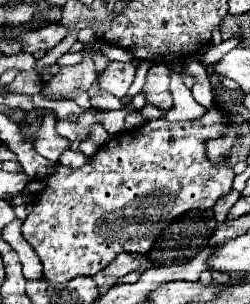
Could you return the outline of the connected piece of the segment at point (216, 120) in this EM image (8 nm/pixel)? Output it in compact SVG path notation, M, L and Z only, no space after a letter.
M210 108L202 118L198 120L186 120L186 122L168 122L164 118L160 120L152 120L152 122L144 122L142 126L134 128L134 134L132 132L124 132L120 136L114 136L110 142L106 142L96 156L92 156L88 160L88 164L84 164L82 168L66 168L66 166L60 166L56 174L44 178L44 190L40 190L38 194L34 194L34 212L24 220L22 224L22 236L28 240L28 244L36 250L42 266L44 266L44 280L48 282L68 282L76 276L94 276L98 274L100 270L104 270L104 266L108 266L118 254L122 252L138 252L138 254L146 254L152 250L154 242L158 240L158 236L162 234L164 228L168 228L174 220L178 220L180 216L188 214L188 212L196 212L196 210L210 210L214 208L216 200L220 200L222 196L226 196L230 190L232 190L232 180L234 180L234 170L230 166L226 166L226 162L216 168L208 156L206 156L206 142L216 138L216 136L224 136L224 114L220 112L220 108Z

